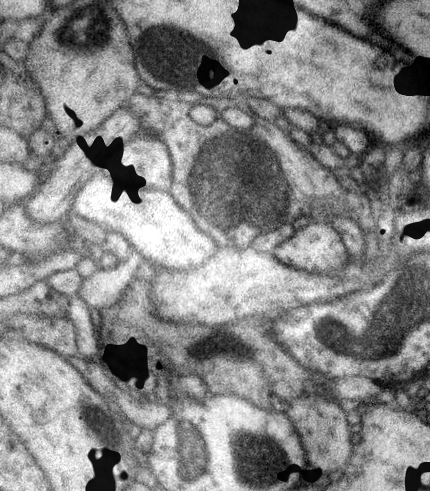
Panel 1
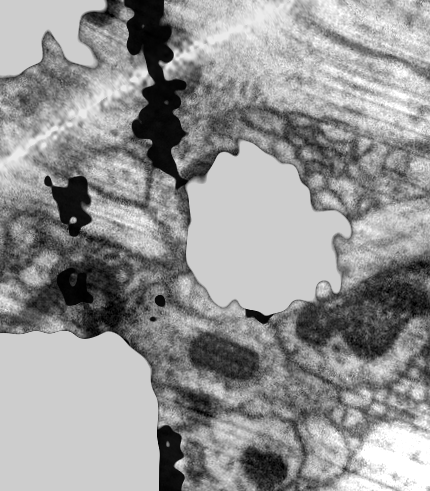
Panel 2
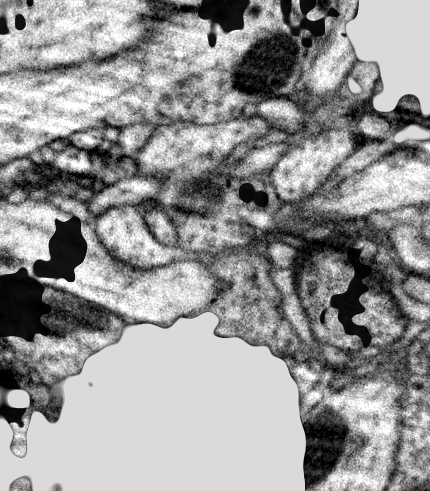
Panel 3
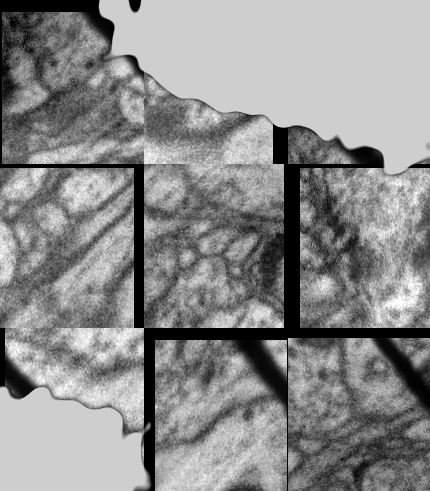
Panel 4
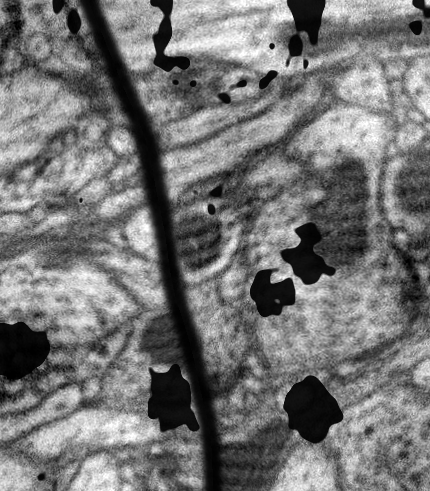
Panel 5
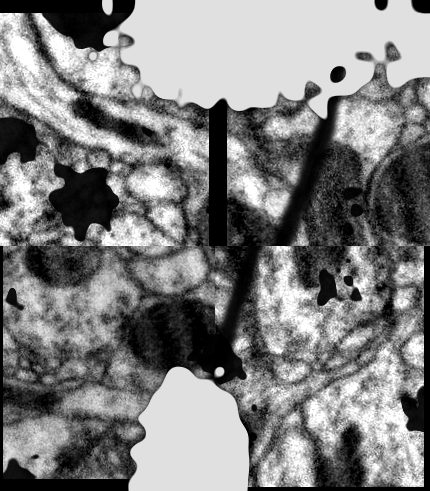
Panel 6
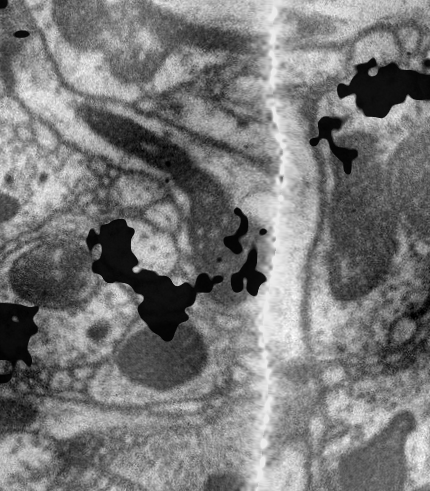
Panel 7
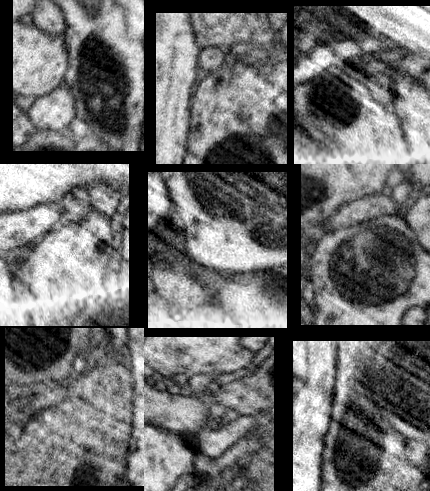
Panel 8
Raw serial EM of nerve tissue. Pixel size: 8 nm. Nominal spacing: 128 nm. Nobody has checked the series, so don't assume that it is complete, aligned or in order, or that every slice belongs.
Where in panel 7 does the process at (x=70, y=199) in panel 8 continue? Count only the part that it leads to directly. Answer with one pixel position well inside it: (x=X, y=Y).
(x=379, y=48)

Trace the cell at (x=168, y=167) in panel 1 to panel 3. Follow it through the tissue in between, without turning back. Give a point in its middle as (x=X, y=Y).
(x=302, y=171)

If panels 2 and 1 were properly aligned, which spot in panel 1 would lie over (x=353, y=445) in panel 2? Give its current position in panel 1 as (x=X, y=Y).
(x=359, y=438)

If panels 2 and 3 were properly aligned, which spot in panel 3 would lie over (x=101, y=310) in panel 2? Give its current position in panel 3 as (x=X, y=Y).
(x=317, y=300)

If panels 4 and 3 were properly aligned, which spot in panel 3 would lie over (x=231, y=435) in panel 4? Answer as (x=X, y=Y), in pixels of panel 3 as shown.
(x=95, y=57)

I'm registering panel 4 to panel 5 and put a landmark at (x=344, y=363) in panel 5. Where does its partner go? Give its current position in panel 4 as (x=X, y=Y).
(x=373, y=460)

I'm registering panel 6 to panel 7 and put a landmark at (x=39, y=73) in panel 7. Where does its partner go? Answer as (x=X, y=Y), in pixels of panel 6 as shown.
(x=35, y=76)

